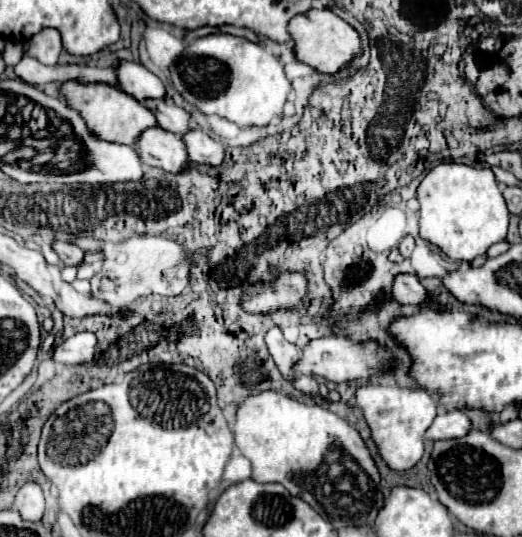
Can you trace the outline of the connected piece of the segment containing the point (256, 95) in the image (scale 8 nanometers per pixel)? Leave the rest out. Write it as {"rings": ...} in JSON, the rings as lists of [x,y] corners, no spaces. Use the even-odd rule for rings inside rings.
{"rings":[[[225,33],[207,35],[185,47],[177,61],[181,75],[181,95],[205,115],[219,115],[239,127],[265,127],[273,117],[283,117],[283,107],[291,91],[279,57],[243,37]]]}

